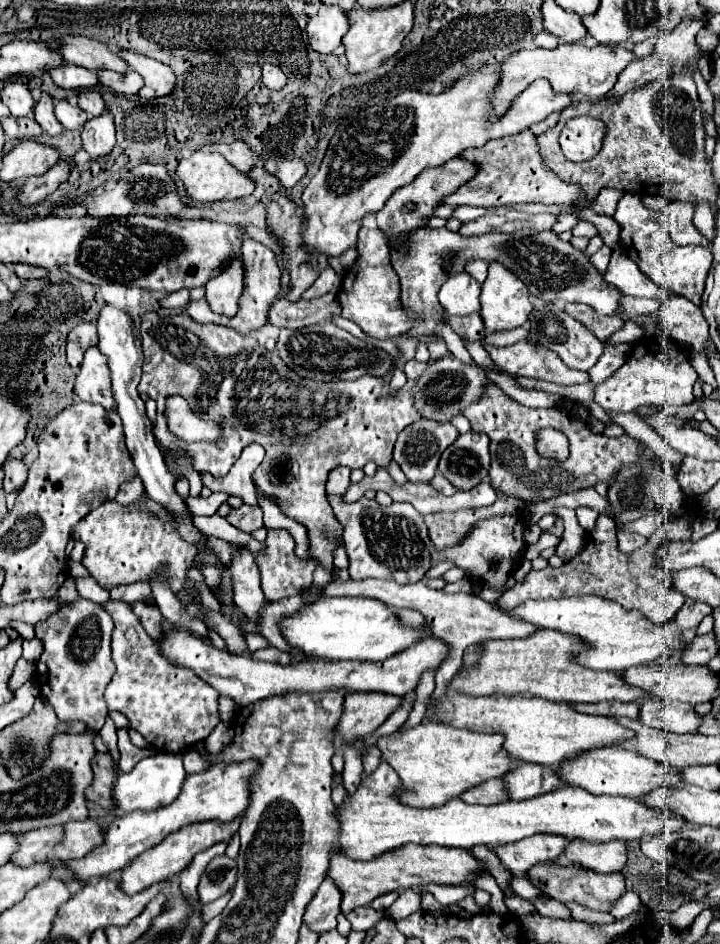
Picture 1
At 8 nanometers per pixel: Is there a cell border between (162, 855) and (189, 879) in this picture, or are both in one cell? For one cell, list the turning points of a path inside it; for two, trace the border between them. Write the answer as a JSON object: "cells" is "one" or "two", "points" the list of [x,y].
{"cells":"two","points":[[178,875],[191,865],[191,862],[194,861],[194,857],[198,853],[203,853],[205,850],[210,849],[210,847],[212,846]]}

